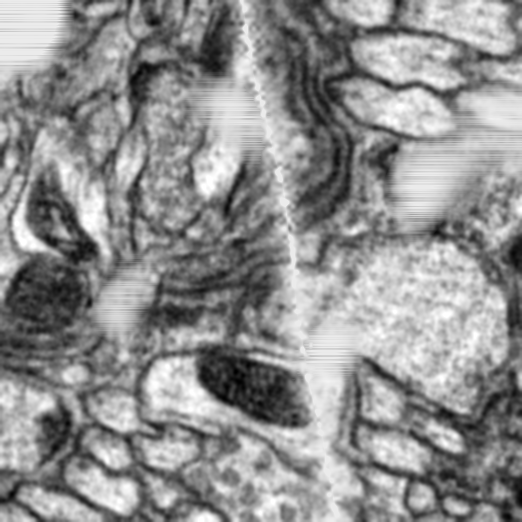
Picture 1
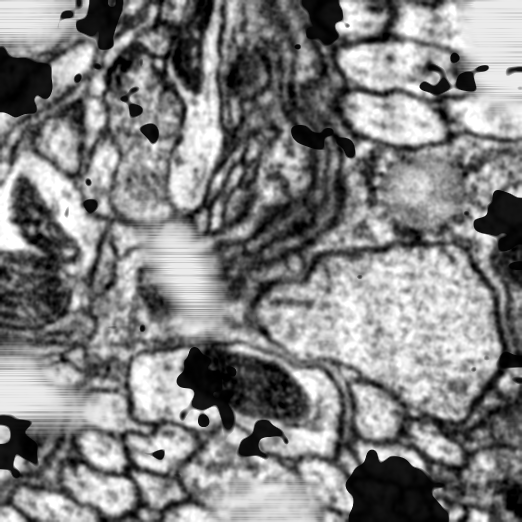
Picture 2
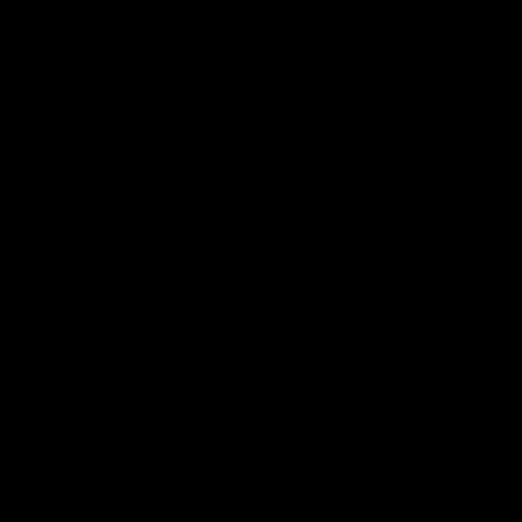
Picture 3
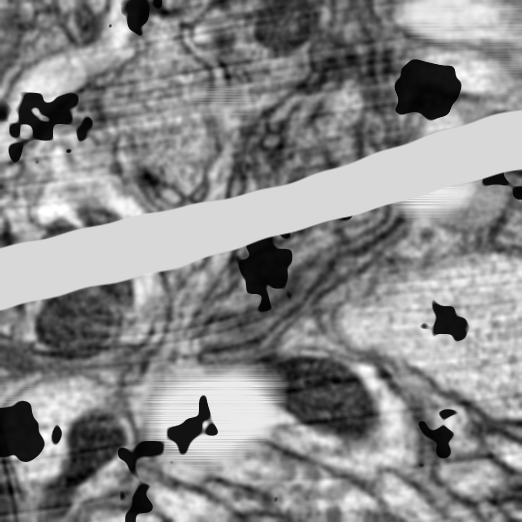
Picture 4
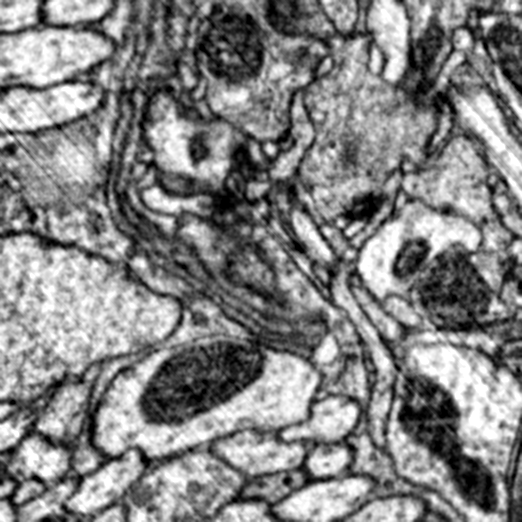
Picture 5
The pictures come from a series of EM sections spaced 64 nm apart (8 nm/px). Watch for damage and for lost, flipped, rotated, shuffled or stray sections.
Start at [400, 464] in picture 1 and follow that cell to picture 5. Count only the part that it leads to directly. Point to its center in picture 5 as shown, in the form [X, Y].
[34, 458]

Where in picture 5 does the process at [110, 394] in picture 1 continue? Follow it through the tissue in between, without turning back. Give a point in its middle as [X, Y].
[333, 417]

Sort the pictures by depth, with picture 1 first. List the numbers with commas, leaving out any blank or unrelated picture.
1, 2, 4, 5

